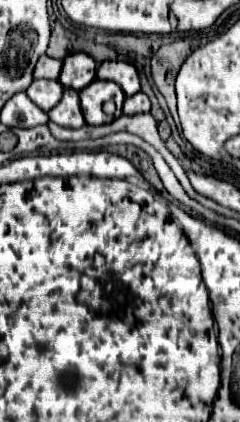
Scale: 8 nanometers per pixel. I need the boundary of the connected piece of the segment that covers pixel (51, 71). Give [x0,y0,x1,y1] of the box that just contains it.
[35,55,61,79]

